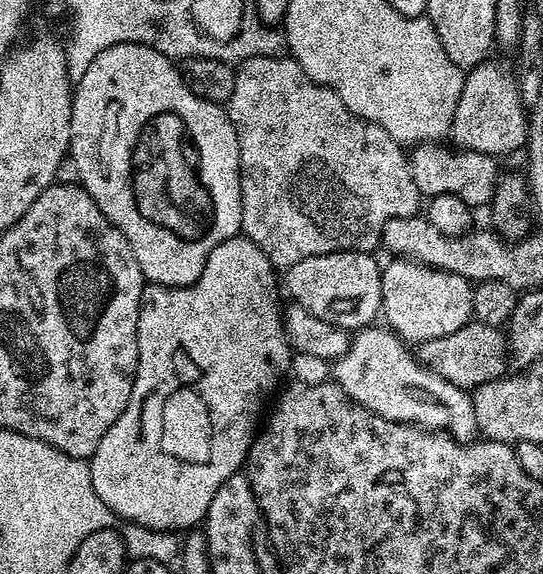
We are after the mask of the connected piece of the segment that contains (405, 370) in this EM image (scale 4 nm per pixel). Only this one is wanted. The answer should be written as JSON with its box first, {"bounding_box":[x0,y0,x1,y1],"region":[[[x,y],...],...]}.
{"bounding_box":[332,327,479,442],"region":[[[366,327],[352,334],[348,349],[332,362],[332,380],[353,401],[383,419],[412,423],[430,431],[444,431],[459,442],[472,442],[479,433],[472,396],[422,365],[414,350],[392,329],[377,328]]]}

